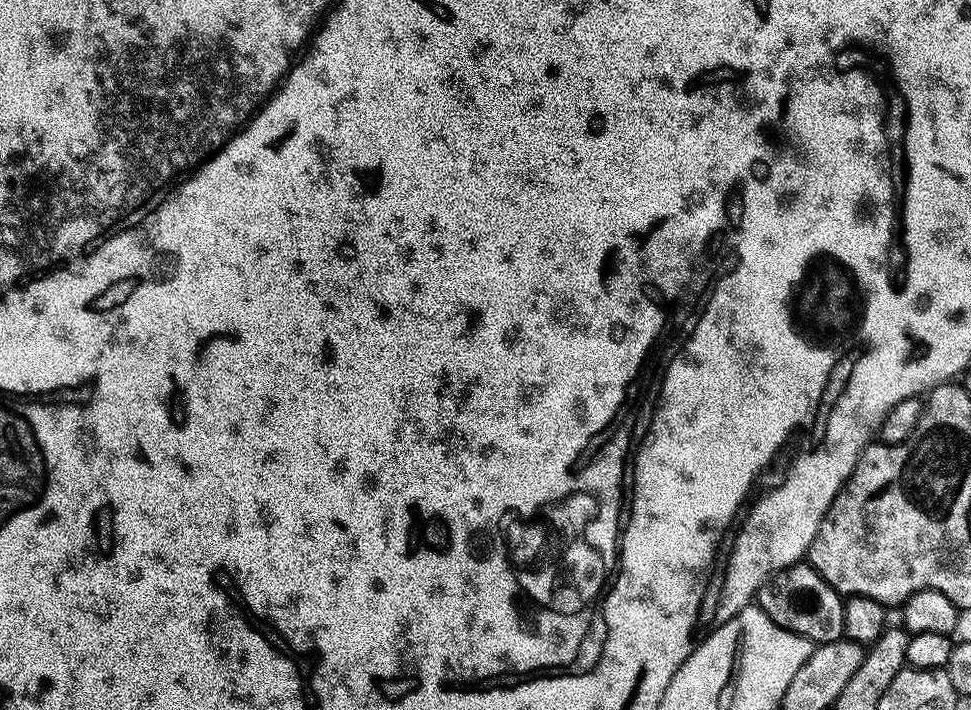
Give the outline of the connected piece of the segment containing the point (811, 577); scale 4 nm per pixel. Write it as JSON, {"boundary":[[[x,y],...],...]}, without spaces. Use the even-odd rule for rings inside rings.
{"boundary":[[[807,562],[792,564],[770,577],[760,588],[758,605],[778,626],[805,636],[816,646],[832,643],[844,636],[845,601],[841,593],[834,591],[822,574]]]}

